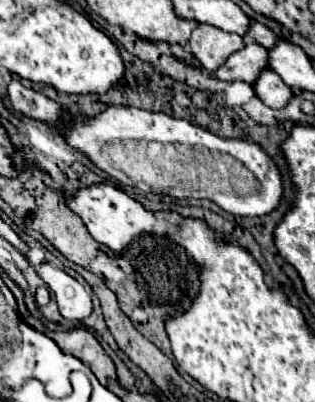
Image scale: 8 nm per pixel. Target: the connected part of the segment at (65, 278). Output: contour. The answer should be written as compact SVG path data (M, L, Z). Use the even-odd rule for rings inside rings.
M50 262L32 264L36 274L42 278L42 282L48 286L50 292L54 292L58 310L68 320L84 320L92 312L92 302L86 290L76 282L72 276L68 276L64 270L54 268Z

